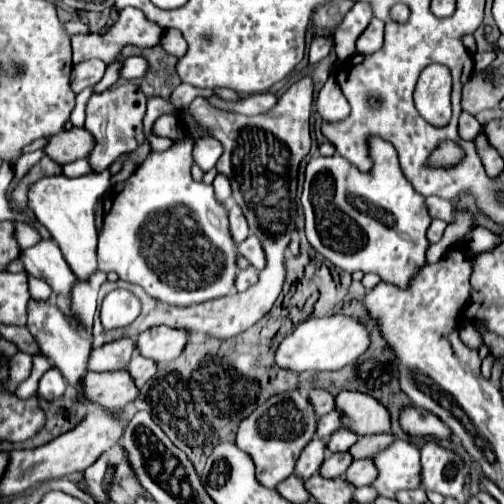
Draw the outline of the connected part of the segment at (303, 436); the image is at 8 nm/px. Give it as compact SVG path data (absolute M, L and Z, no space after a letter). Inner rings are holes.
M289 390L283 394L275 394L265 404L257 406L239 426L235 444L239 450L251 456L255 464L255 476L257 482L273 488L277 482L285 480L293 474L293 466L301 454L301 450L307 446L307 442L315 436L317 418L313 412L313 406L307 402L307 396L299 390Z

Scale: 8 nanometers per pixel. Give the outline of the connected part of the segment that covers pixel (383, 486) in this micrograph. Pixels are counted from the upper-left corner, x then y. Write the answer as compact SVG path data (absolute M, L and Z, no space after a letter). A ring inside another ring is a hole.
M393 440L385 450L375 454L373 464L377 468L377 478L371 486L379 496L395 498L399 490L417 488L417 474L421 474L419 448L407 440Z

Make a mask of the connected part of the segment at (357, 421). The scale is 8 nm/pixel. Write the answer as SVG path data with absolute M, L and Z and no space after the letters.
M341 392L335 396L335 410L341 414L343 426L357 436L387 434L391 428L389 412L369 394Z

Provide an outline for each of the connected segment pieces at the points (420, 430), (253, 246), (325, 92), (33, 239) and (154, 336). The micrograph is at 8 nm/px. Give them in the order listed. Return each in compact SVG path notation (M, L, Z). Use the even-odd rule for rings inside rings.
M403 406L399 412L401 430L413 438L431 438L431 440L451 440L453 432L445 426L435 414L421 410L417 406Z
M253 234L247 236L247 240L243 240L243 242L239 244L239 254L241 254L243 258L247 258L247 262L249 262L251 266L255 266L255 268L265 266L265 254L263 254L263 250L261 250L261 242L259 242L257 238L253 238Z
M333 76L319 90L315 106L317 106L317 112L323 122L337 122L337 120L343 120L349 116L349 104Z
M13 222L13 230L15 230L15 238L17 238L19 250L25 250L25 248L37 244L37 240L41 240L39 234L25 222Z
M155 326L139 334L135 348L141 356L161 366L165 362L175 360L185 348L185 342L187 342L187 334L183 330L173 330L169 326Z

